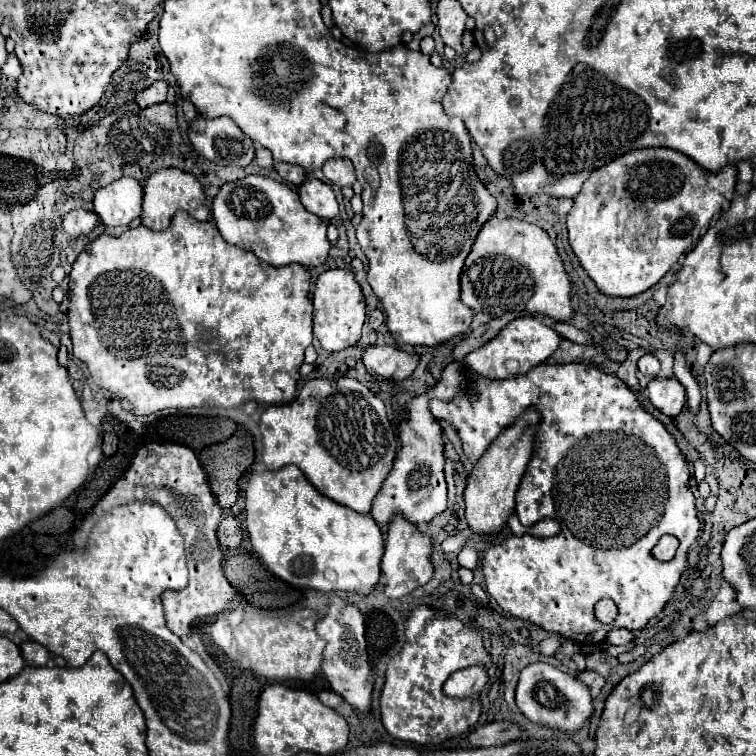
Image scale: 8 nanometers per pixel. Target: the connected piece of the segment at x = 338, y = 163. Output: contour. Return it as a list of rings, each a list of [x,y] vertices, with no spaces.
[[[334,158],[334,160],[328,160],[324,166],[322,166],[322,172],[324,176],[332,182],[332,184],[338,184],[338,186],[352,186],[356,182],[356,174],[354,174],[354,166],[348,158]]]

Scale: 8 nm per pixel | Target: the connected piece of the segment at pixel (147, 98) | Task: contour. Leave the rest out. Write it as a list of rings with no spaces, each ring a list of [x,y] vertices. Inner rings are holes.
[[[154,82],[150,88],[146,88],[142,94],[136,96],[136,104],[140,108],[148,108],[148,106],[160,104],[160,102],[166,100],[166,90],[168,90],[166,82]]]

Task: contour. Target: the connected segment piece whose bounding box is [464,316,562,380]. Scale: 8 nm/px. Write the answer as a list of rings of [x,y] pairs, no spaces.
[[[522,316],[506,324],[502,332],[490,342],[486,342],[482,348],[470,352],[464,358],[464,366],[490,380],[502,380],[514,374],[526,374],[534,366],[546,362],[552,356],[552,352],[558,348],[560,340],[562,338],[550,326],[542,324],[536,316]]]

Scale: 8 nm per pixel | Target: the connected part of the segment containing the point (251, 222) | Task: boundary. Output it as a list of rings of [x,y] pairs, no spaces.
[[[246,176],[224,184],[212,200],[212,218],[228,244],[254,252],[270,266],[286,266],[292,262],[306,268],[320,266],[330,250],[330,240],[326,238],[328,220],[304,210],[298,194],[272,178]]]

